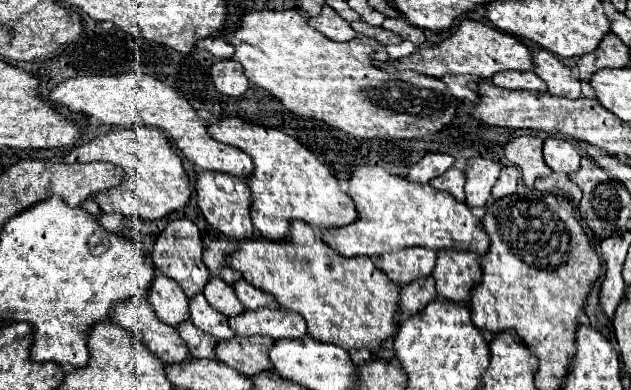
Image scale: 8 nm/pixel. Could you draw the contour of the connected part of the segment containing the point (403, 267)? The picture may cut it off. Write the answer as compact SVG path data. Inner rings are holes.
M403 248L399 252L383 254L379 260L381 272L399 286L405 286L417 278L431 276L437 262L437 254L427 248Z

